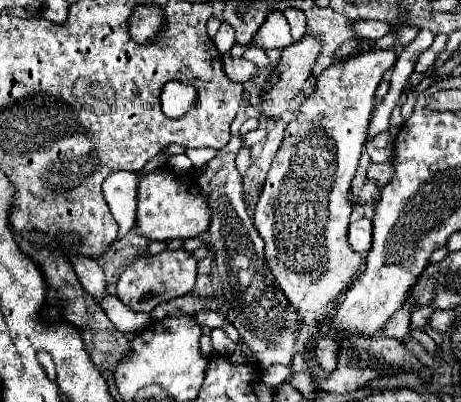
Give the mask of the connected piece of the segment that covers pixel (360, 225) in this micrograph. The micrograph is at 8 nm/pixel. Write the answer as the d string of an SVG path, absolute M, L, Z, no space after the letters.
M361 218L349 224L349 244L355 252L367 252L371 248L371 220Z

